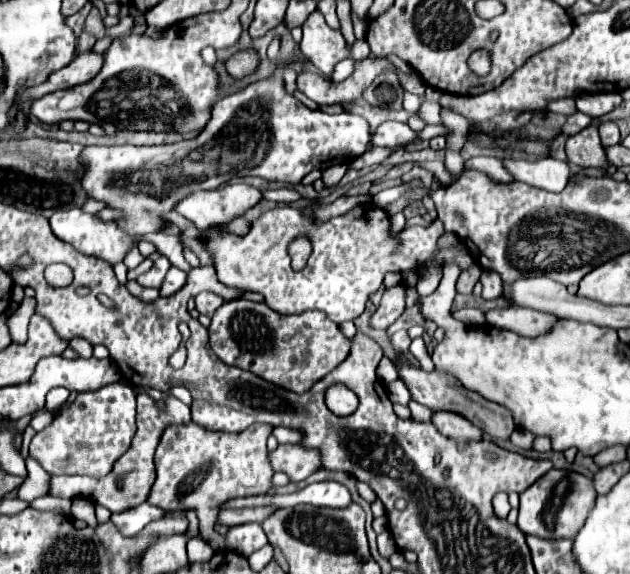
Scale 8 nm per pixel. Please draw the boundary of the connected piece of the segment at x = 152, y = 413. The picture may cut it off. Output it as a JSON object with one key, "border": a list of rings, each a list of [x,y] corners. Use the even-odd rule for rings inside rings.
{"border":[[[140,394],[138,396],[138,414],[136,414],[138,432],[134,436],[132,446],[126,450],[126,454],[114,462],[114,468],[110,470],[110,474],[106,474],[102,478],[90,478],[90,476],[52,476],[52,496],[68,498],[68,500],[84,496],[86,500],[92,500],[94,504],[106,506],[110,512],[120,512],[120,510],[134,508],[134,506],[142,504],[142,500],[148,498],[150,488],[152,488],[154,478],[156,478],[156,470],[154,470],[154,462],[152,462],[154,460],[154,450],[158,446],[162,430],[172,420],[178,422],[178,424],[190,422],[190,406],[178,402],[176,398],[168,398],[166,400],[166,410],[160,412],[156,408],[156,402],[150,396]],[[122,474],[124,474],[124,488],[118,488],[114,484],[114,478],[122,476]]]}

